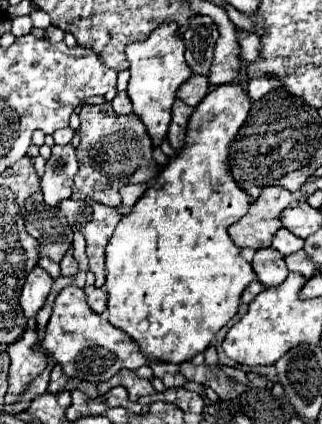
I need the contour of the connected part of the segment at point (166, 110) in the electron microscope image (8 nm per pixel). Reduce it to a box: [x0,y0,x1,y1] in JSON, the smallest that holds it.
[126,24,192,146]

